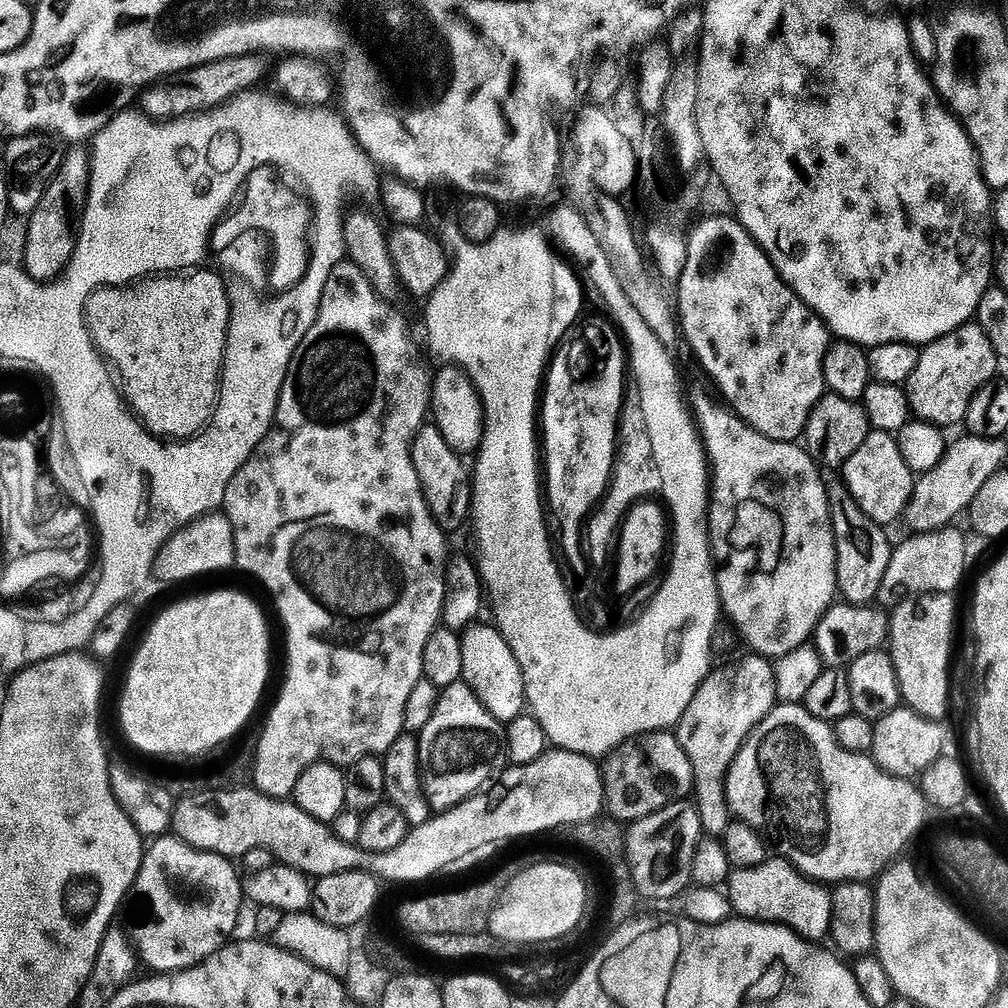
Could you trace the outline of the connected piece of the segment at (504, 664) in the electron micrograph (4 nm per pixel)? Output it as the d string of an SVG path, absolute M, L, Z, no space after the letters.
M480 623L463 629L460 636L463 679L490 715L506 726L514 718L525 715L528 695L524 689L524 675L518 666L518 658L514 658L514 650L510 650L499 628L491 623Z

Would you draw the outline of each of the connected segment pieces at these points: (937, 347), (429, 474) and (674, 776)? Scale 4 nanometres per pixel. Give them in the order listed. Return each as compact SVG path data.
M979 323L963 324L949 336L931 341L921 351L918 366L906 385L909 409L919 419L944 430L951 424L963 425L976 391L997 379L996 364L998 357L994 346Z
M425 426L416 433L412 440L412 461L414 470L418 470L420 485L428 503L428 509L443 528L445 533L453 534L464 523L469 523L472 511L473 481L470 479L470 468L463 464L461 457L442 438L442 434L435 426Z
M671 731L651 732L622 745L603 761L602 771L604 773L606 812L611 819L617 822L641 820L662 810L668 804L687 801L694 792L694 767L690 764L690 758L687 757L686 751L679 744L678 736Z

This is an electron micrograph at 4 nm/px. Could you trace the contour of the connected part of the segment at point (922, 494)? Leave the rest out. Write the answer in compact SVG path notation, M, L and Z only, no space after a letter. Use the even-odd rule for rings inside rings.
M964 434L964 437L952 441L945 447L942 461L938 462L938 466L934 466L933 470L921 473L917 480L913 483L912 496L908 499L907 506L904 509L902 517L908 532L912 534L924 534L943 528L949 527L956 522L956 518L971 509L975 502L979 499L980 490L990 477L1001 471L1006 454L1000 450L1001 445L997 440L983 439L981 436L973 436Z

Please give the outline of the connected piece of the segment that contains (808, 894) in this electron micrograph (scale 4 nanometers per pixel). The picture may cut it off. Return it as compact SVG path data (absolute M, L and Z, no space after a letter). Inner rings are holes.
M769 858L756 868L737 868L726 883L726 895L733 913L745 920L779 924L809 942L820 942L832 931L832 893L793 868L783 858Z

